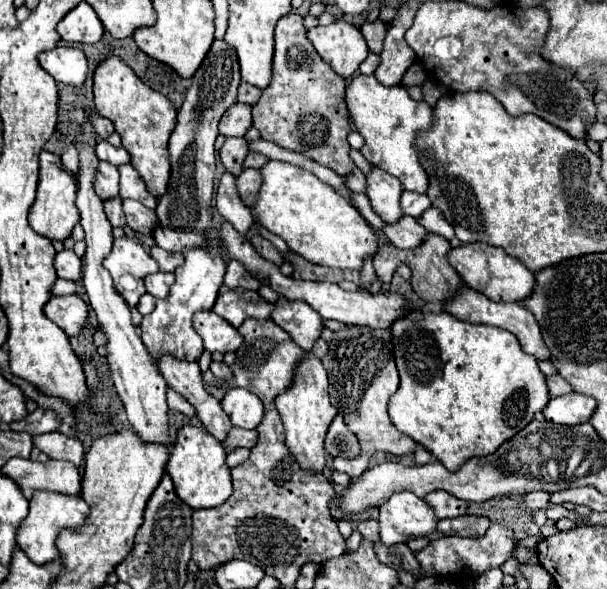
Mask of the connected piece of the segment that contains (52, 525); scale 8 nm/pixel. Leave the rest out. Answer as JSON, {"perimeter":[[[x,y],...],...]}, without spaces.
{"perimeter":[[[45,490],[35,492],[35,496],[29,502],[27,520],[23,520],[19,528],[17,544],[35,564],[49,564],[61,558],[59,548],[55,544],[59,532],[61,530],[81,530],[83,524],[87,522],[87,516],[89,516],[89,506],[81,496],[63,496],[63,494],[45,492]]]}

